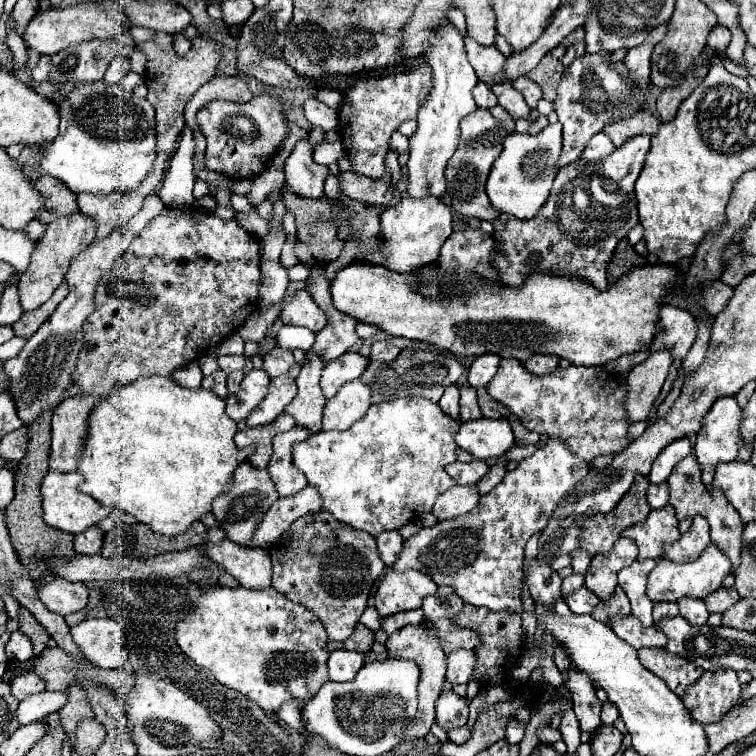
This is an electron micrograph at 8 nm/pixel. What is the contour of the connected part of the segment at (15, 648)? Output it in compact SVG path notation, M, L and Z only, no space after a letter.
M14 632L6 644L6 654L8 658L12 660L20 660L20 662L26 662L32 658L32 644L30 640L22 634L22 632Z

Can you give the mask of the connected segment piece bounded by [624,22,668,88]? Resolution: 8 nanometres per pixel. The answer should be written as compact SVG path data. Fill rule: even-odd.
M668 22L656 26L648 34L648 38L640 46L628 50L628 54L624 58L624 62L628 66L628 72L630 72L630 80L640 84L642 88L646 88L648 78L650 78L650 56L652 56L652 50L664 38L666 32L668 32Z

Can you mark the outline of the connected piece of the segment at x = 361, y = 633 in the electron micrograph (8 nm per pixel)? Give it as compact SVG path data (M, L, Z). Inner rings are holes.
M358 624L354 634L342 642L342 644L336 644L336 642L328 642L328 650L338 650L338 648L344 648L344 650L356 650L356 652L370 652L374 644L374 632L368 630L364 624Z

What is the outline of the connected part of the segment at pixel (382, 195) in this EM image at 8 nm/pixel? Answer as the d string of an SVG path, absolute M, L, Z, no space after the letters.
M342 172L342 174L338 174L338 182L340 182L342 192L348 198L360 200L364 204L376 204L376 206L386 208L394 200L392 188L384 180L360 176L358 172Z

